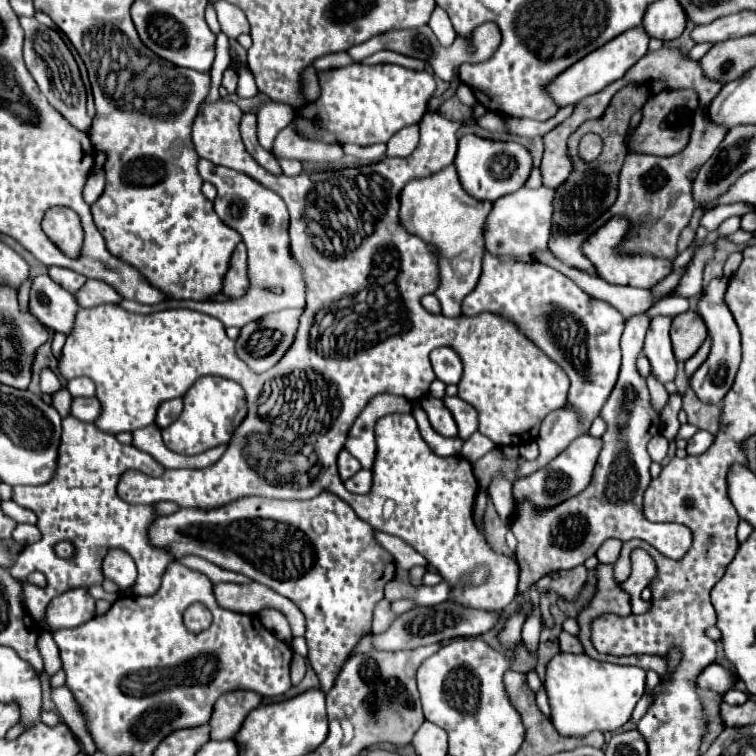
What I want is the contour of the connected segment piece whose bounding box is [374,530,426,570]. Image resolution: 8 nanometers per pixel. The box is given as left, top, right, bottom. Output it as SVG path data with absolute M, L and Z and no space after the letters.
M378 530L374 532L374 538L376 538L376 542L380 542L380 546L384 546L384 550L388 550L394 556L396 566L400 566L404 570L410 570L416 564L426 566L426 558L420 556L410 544L402 542L400 538L384 534L384 532L378 532Z

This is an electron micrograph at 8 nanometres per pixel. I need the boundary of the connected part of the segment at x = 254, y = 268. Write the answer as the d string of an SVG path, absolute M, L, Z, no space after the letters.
M198 160L198 174L205 182L212 182L218 188L218 196L214 200L214 212L218 218L236 230L242 236L242 242L248 248L248 290L240 298L228 298L224 302L196 302L196 300L166 300L156 305L138 304L122 300L122 306L134 314L152 314L154 312L188 308L196 310L212 318L218 318L224 326L242 328L252 320L262 318L264 314L278 310L300 310L300 316L306 306L306 283L302 280L302 270L296 266L290 250L288 250L288 210L282 204L280 196L250 176L238 174L230 168L216 166L210 160Z

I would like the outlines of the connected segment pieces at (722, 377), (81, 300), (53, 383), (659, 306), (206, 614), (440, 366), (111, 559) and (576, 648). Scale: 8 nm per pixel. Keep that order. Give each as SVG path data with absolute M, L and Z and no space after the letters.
M720 276L710 280L710 284L706 286L706 290L702 292L700 300L698 300L698 312L708 328L708 336L712 340L712 348L710 354L706 358L706 362L694 372L694 376L690 378L690 386L694 388L694 392L698 394L698 398L702 402L710 402L710 404L718 404L728 390L734 384L740 360L742 360L742 350L740 350L740 330L736 326L736 320L730 312L730 308L724 302L724 294L726 294L726 286L728 286L728 278Z
M86 280L86 284L74 294L80 308L94 308L100 304L118 304L122 298L112 290L112 286L100 280Z
M42 368L40 372L40 390L44 394L54 394L60 388L60 380L56 378L56 374L50 368Z
M674 296L659 300L653 307L647 310L645 314L650 318L658 315L665 315L673 318L687 310L689 310L689 300Z
M195 603L185 610L183 622L184 626L194 634L204 632L210 626L210 610L202 604Z
M436 348L430 352L434 374L444 384L458 384L462 376L462 362L452 348Z
M110 550L104 558L104 576L120 586L120 590L130 590L136 582L136 564L124 550Z
M562 632L560 634L560 650L562 652L572 652L572 654L582 654L582 644L578 642L576 636L568 634L568 632Z

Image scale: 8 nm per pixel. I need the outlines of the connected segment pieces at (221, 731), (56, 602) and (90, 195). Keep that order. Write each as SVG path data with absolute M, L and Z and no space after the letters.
M246 690L222 694L216 700L210 722L208 722L210 724L210 738L212 740L232 738L238 732L238 728L242 726L248 712L252 712L256 706L260 706L260 702L262 702L260 696L246 692Z
M74 588L56 596L44 612L42 632L54 634L60 628L76 628L94 618L94 598L86 588Z
M94 168L90 173L86 186L84 186L84 200L88 204L92 204L94 200L98 200L98 196L104 190L104 186L106 186L106 178L103 168Z

